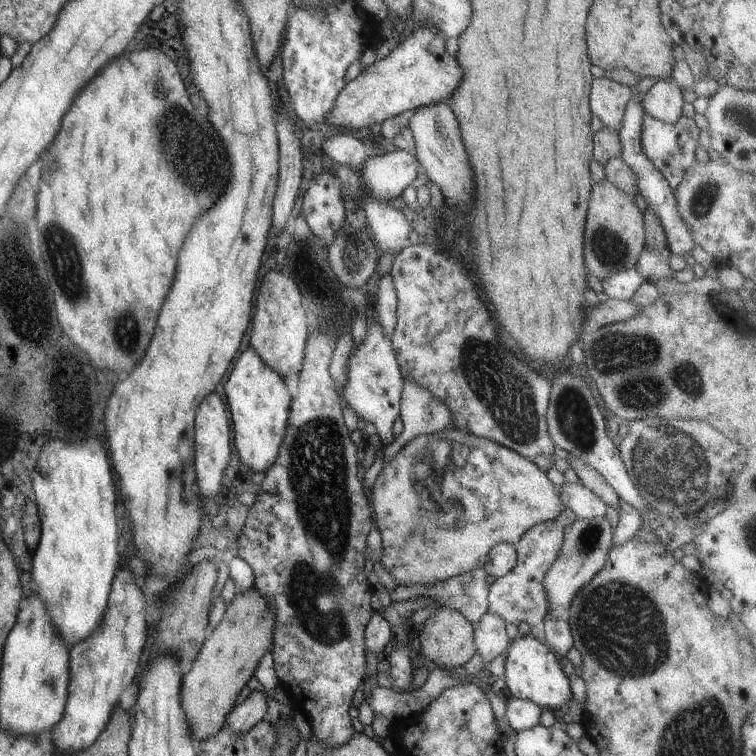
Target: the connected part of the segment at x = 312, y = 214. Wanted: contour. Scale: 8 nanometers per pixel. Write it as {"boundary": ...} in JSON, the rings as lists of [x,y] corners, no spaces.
{"boundary":[[[328,169],[315,175],[302,197],[300,210],[312,236],[320,238],[327,248],[345,222],[344,200],[335,181]]]}

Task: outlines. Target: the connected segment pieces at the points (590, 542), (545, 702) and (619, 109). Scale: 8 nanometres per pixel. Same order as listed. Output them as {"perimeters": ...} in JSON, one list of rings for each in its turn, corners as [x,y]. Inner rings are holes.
{"perimeters":[[[[605,516],[595,518],[577,517],[564,530],[564,539],[559,547],[557,558],[544,574],[542,585],[548,600],[548,612],[557,606],[568,608],[575,592],[579,590],[604,565],[607,551],[612,546],[611,524]]],[[[531,635],[510,641],[503,658],[505,658],[503,679],[511,696],[529,699],[542,710],[551,711],[563,706],[571,697],[569,679],[562,671],[558,658],[551,649]]],[[[595,78],[591,84],[589,106],[603,127],[617,131],[622,121],[627,101],[634,89],[605,78]]]]}

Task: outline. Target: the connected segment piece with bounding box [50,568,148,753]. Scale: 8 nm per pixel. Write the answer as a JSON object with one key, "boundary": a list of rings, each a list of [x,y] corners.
{"boundary":[[[127,568],[115,572],[103,614],[89,635],[68,650],[69,680],[61,720],[50,730],[59,750],[78,751],[90,745],[109,720],[119,694],[133,680],[145,644],[145,598]]]}

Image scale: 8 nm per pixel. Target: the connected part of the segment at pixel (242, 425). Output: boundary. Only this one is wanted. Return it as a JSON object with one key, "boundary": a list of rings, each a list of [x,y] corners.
{"boundary":[[[248,346],[235,360],[223,384],[225,400],[233,423],[233,446],[237,451],[239,462],[248,468],[247,473],[263,474],[277,456],[290,407],[289,391],[283,380],[278,372],[269,368]]]}

